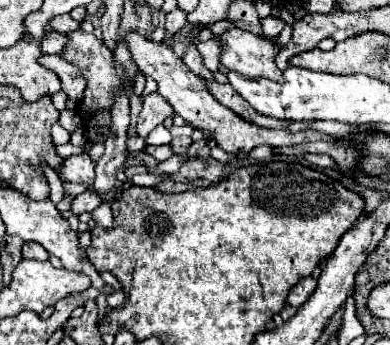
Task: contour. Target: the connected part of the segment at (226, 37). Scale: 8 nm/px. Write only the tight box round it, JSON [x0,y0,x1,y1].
[218,29,284,83]

